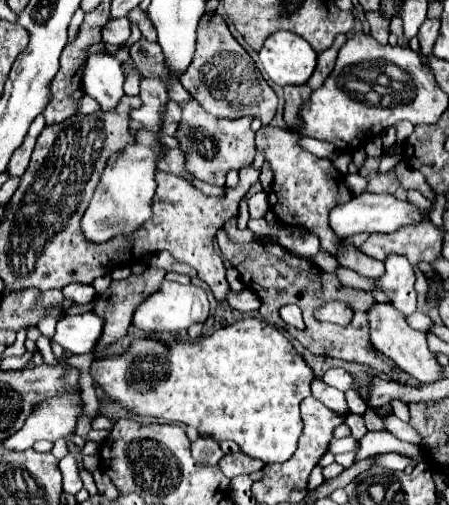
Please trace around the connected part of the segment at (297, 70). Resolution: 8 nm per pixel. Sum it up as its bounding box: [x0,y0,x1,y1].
[258,30,316,88]

